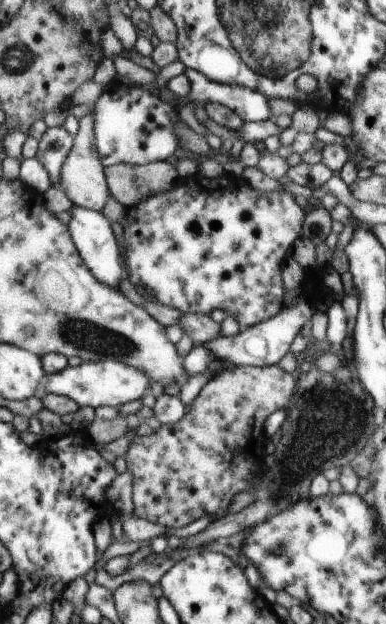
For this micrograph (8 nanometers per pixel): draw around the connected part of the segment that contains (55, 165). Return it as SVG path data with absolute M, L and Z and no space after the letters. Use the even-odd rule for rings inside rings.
M63 125L58 128L49 128L44 134L44 138L39 141L37 157L50 172L52 186L59 183L64 162L72 150L73 144L74 135L70 134Z

